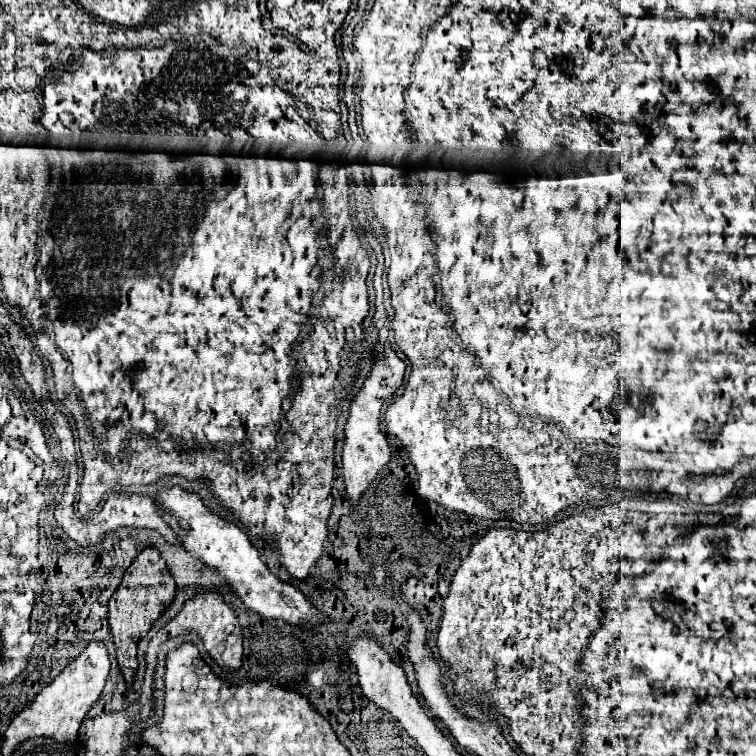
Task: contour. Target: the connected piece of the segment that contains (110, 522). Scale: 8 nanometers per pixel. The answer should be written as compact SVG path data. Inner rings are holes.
M111 492L109 498L105 500L103 508L101 508L97 514L93 514L91 518L83 520L83 526L75 526L75 528L69 528L69 514L71 514L69 508L61 508L61 504L55 506L55 520L57 520L57 524L65 530L67 536L71 536L71 540L75 540L77 544L81 544L81 546L85 546L85 548L95 546L107 532L117 530L117 528L121 528L121 526L157 530L157 532L161 532L161 534L165 536L165 540L171 542L171 544L177 540L177 536L171 532L169 524L161 518L159 510L155 508L153 498L149 498L149 496L139 496L139 494L117 494L117 492Z

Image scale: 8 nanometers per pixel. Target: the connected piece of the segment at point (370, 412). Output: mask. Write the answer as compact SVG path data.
M383 328L377 330L377 342L373 344L373 364L371 370L359 390L359 394L351 402L351 414L349 414L349 438L345 438L343 446L343 478L347 496L353 504L357 504L359 496L365 492L369 482L377 476L377 472L389 462L391 448L387 444L385 434L381 432L381 408L385 400L401 386L403 374L405 374L405 362L395 352L393 342L393 330Z

